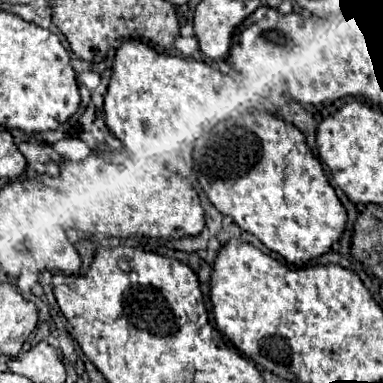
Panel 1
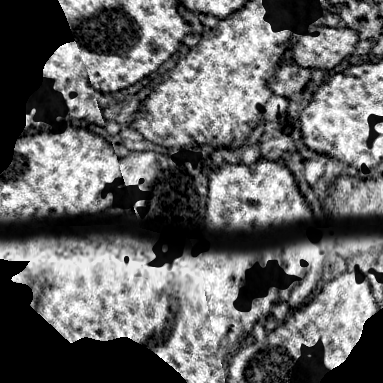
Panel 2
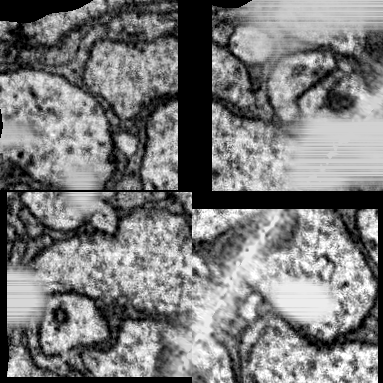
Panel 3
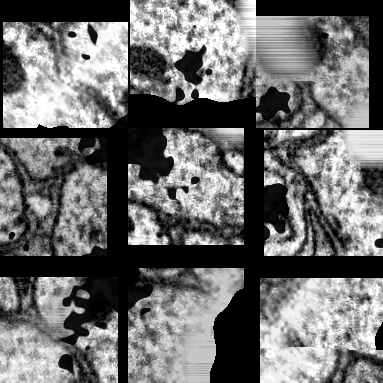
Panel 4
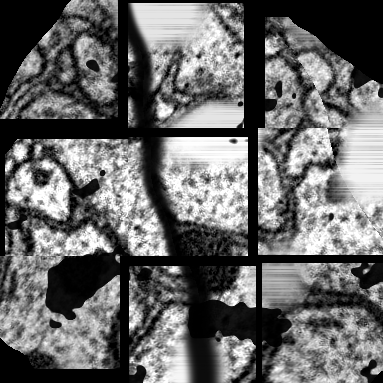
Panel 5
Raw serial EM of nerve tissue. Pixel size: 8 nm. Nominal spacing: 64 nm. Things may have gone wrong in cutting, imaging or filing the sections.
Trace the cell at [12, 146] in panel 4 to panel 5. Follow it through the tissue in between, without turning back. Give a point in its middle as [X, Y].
[211, 59]

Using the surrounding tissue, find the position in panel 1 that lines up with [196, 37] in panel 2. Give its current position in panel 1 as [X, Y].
[90, 237]

